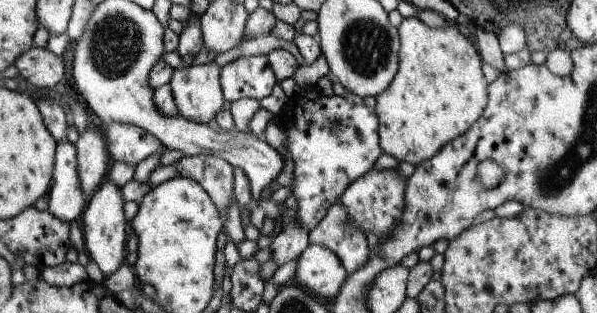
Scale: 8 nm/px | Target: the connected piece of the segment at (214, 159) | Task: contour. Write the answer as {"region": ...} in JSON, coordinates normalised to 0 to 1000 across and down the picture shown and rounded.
{"region":[[[335,492],[302,505],[291,521],[302,569],[332,581],[360,655],[367,690],[385,655],[389,613],[389,530],[370,502]]]}

